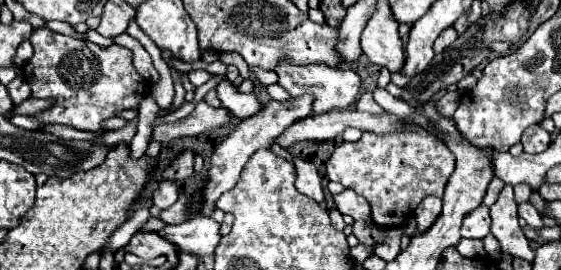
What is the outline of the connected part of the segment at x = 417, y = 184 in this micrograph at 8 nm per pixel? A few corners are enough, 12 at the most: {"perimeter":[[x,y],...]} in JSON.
{"perimeter":[[421,129],[341,143],[327,177],[399,227],[455,157]]}

